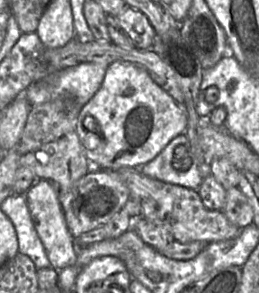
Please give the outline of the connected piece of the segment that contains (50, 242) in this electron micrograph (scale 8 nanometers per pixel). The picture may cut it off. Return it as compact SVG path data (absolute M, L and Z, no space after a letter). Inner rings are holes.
M40 179L25 193L25 196L32 221L45 247L51 267L61 270L73 266L77 260L77 240L72 236L66 224L59 200L59 188L46 179Z

